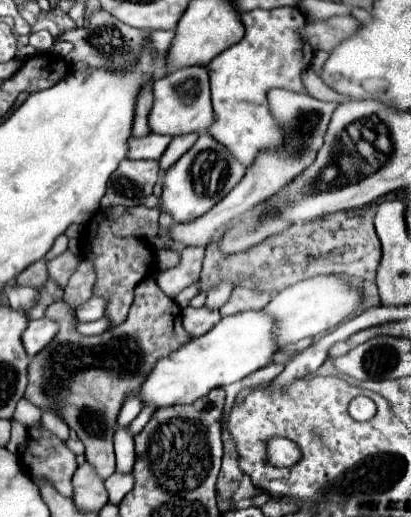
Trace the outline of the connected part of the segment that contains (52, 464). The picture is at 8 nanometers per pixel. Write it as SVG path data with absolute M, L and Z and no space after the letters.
M43 422L29 428L27 448L21 454L21 462L27 466L31 478L47 480L59 494L71 498L73 486L71 478L77 470L75 454L65 446L63 440L51 436Z

